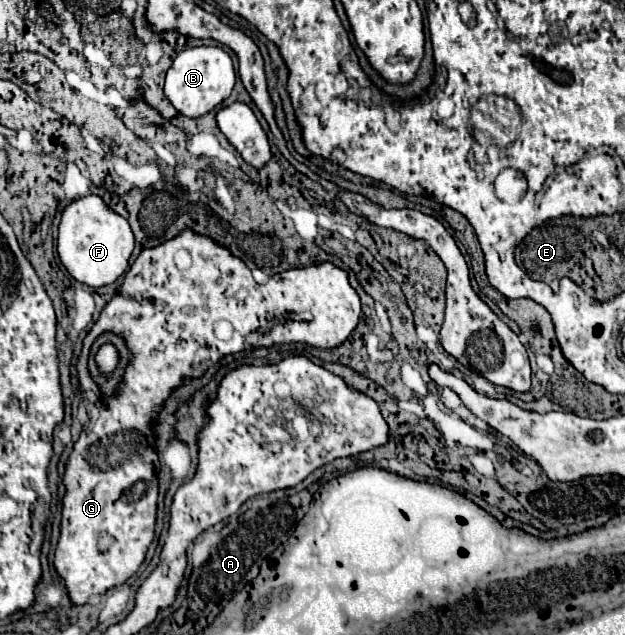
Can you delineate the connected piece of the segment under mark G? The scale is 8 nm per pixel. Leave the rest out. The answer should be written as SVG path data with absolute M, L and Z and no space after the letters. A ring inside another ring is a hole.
M192 230L142 252L86 336L78 360L80 388L94 420L74 444L64 474L66 496L54 566L68 588L70 600L86 604L92 596L124 584L144 562L154 540L158 504L160 462L152 442L156 438L154 422L172 392L192 376L194 352L206 350L212 362L218 362L226 354L242 352L250 332L260 332L266 348L300 342L332 350L348 340L358 320L360 298L350 288L346 270L330 262L292 268L258 286L242 260ZM182 250L190 254L184 266ZM218 320L230 322L232 334L214 334L212 326ZM104 332L126 340L130 352L122 382L112 396L102 394L88 372L90 346Z

